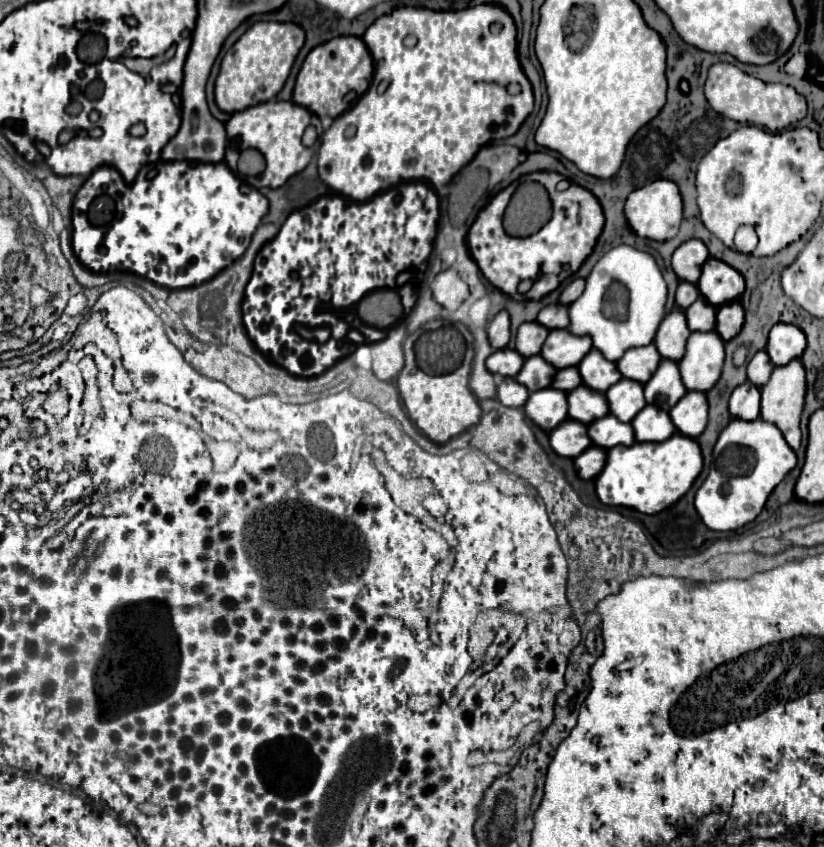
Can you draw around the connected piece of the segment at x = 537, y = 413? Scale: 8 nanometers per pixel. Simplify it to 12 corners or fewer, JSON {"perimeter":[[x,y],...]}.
{"perimeter":[[532,392],[526,416],[552,432],[568,418],[564,392]]}

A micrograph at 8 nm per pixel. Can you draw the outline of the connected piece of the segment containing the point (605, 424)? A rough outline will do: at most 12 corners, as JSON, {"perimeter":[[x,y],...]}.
{"perimeter":[[608,414],[588,426],[594,446],[632,446],[630,424]]}

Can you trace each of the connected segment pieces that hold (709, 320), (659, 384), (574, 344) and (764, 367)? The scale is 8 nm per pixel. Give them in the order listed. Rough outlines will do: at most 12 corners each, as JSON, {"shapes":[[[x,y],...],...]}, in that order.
{"shapes":[[[702,296],[684,314],[692,332],[710,332],[716,308]],[[662,360],[644,384],[646,402],[666,412],[686,388],[678,364]],[[550,330],[540,356],[554,368],[578,366],[590,336]],[[760,350],[748,364],[748,382],[762,388],[774,364]]]}

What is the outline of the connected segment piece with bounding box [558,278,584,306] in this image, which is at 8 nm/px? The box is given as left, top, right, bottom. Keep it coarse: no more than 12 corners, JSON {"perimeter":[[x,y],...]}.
{"perimeter":[[576,278],[562,290],[558,302],[568,306],[584,290],[584,280]]}

